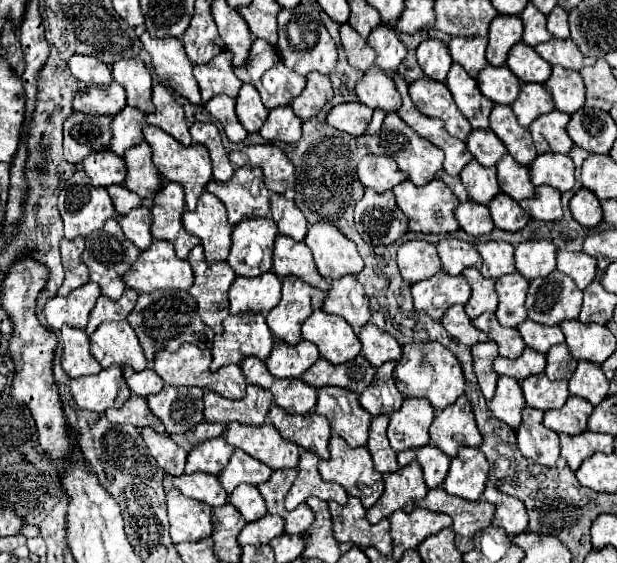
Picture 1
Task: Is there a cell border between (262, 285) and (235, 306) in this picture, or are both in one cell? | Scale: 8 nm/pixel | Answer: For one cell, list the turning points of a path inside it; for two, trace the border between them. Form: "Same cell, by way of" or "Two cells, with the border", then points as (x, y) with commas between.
Same cell, by way of (250, 292)

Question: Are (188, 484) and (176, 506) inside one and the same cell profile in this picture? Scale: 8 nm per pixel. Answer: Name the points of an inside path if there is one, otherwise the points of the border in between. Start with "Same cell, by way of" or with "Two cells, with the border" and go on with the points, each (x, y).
Two cells, with the border (172, 477), (175, 488), (178, 488), (185, 496), (193, 498), (193, 500), (206, 502), (212, 508)

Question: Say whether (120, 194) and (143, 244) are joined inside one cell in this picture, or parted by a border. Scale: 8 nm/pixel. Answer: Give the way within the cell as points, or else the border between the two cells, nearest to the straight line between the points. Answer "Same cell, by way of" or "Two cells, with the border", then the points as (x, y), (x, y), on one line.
Two cells, with the border (118, 215), (128, 214), (133, 208), (136, 208), (137, 206), (142, 206), (144, 203)

